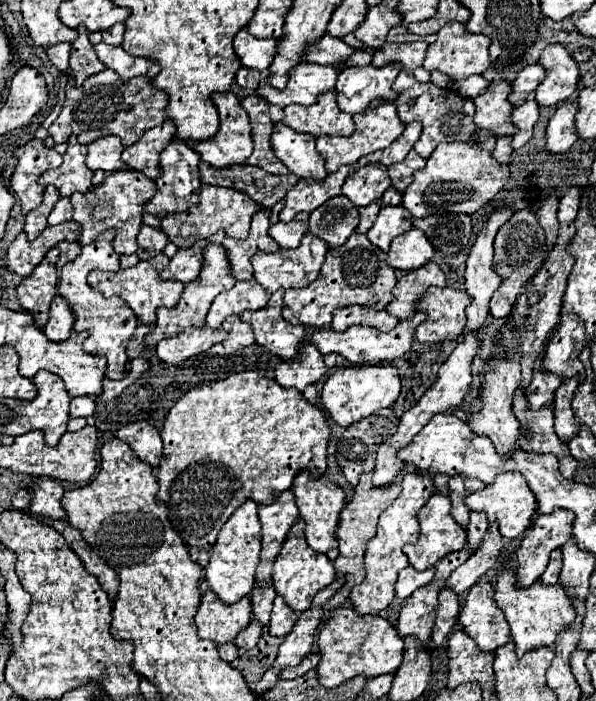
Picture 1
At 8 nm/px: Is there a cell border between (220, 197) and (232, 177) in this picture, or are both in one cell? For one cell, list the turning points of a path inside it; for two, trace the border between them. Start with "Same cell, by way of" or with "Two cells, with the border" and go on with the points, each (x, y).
Two cells, with the border (202, 185), (224, 186), (233, 188), (233, 190), (240, 190), (248, 194), (251, 200), (260, 204), (260, 207)

